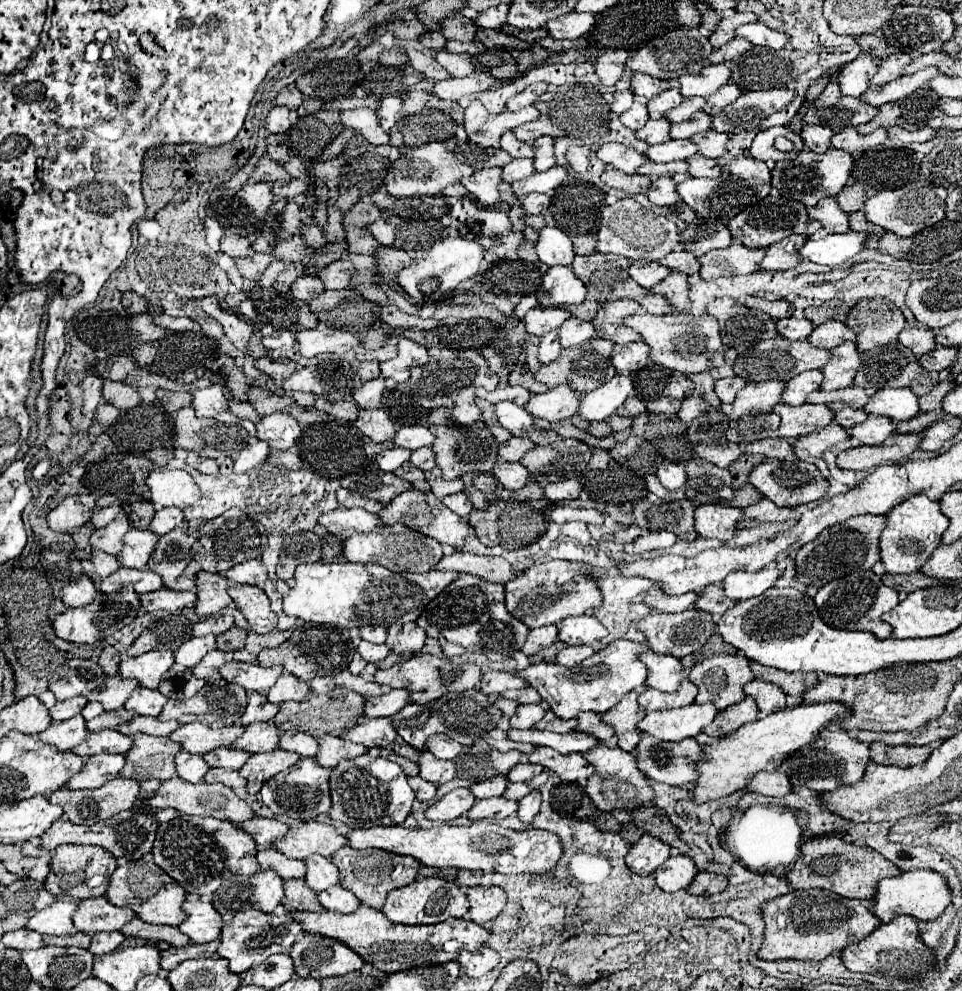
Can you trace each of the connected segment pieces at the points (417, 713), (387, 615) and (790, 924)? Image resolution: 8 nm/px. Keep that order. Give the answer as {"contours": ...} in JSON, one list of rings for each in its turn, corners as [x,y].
{"contours":[[[[463,691],[463,693],[453,693],[453,695],[443,695],[437,699],[437,703],[407,703],[397,715],[391,717],[393,727],[397,733],[415,749],[423,749],[425,741],[429,735],[435,733],[447,733],[451,739],[455,739],[461,745],[473,745],[481,739],[487,737],[491,729],[497,727],[501,721],[503,713],[489,701],[487,695],[481,691]]],[[[325,563],[299,565],[295,571],[295,583],[289,595],[283,597],[283,611],[287,615],[313,621],[333,623],[335,627],[363,627],[383,625],[389,627],[389,619],[405,623],[415,621],[449,583],[459,579],[455,571],[429,571],[429,573],[393,573],[377,563]]],[[[821,889],[793,891],[781,895],[761,907],[765,915],[765,941],[761,947],[761,959],[809,959],[823,961],[829,955],[837,955],[849,943],[859,943],[873,929],[881,927],[881,921],[873,917],[873,899],[845,899]]]]}

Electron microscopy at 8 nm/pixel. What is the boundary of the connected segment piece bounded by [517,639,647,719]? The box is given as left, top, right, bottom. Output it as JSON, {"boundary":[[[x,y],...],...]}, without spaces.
{"boundary":[[[617,639],[607,643],[601,651],[597,651],[593,657],[585,659],[577,667],[561,667],[557,663],[539,663],[531,665],[525,671],[519,671],[517,675],[525,677],[531,687],[539,691],[539,695],[551,705],[553,713],[561,719],[577,719],[583,711],[595,711],[605,713],[611,707],[615,707],[623,695],[629,691],[645,691],[645,665],[641,663],[639,655],[643,651],[643,643],[635,643],[629,639]]]}

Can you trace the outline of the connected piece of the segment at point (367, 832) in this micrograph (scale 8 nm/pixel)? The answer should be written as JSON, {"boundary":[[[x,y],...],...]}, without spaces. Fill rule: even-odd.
{"boundary":[[[475,821],[465,827],[433,827],[433,829],[407,829],[401,825],[355,829],[345,833],[349,845],[355,849],[379,847],[399,855],[411,855],[429,867],[457,867],[473,871],[495,871],[495,873],[547,873],[555,867],[563,855],[561,841],[555,833],[545,829],[505,829],[495,823]]]}

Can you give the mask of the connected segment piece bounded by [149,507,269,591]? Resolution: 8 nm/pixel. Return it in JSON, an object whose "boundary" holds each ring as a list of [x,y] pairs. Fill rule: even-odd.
{"boundary":[[[233,507],[211,521],[199,521],[193,529],[183,525],[163,535],[149,559],[149,569],[159,573],[165,587],[173,591],[195,591],[199,571],[225,573],[237,563],[259,557],[261,551],[267,549],[267,543],[269,537],[265,527],[257,525],[257,521],[243,513],[239,507]]]}

